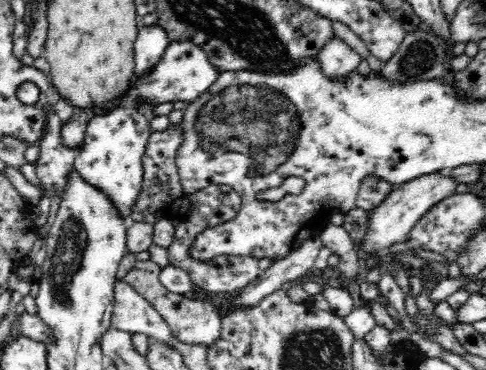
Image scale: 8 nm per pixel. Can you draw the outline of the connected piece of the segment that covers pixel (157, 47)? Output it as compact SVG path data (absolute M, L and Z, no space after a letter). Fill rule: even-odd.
M156 24L140 26L133 46L134 77L137 79L142 74L148 74L162 58L164 51L170 43L168 33L166 33L164 27Z

